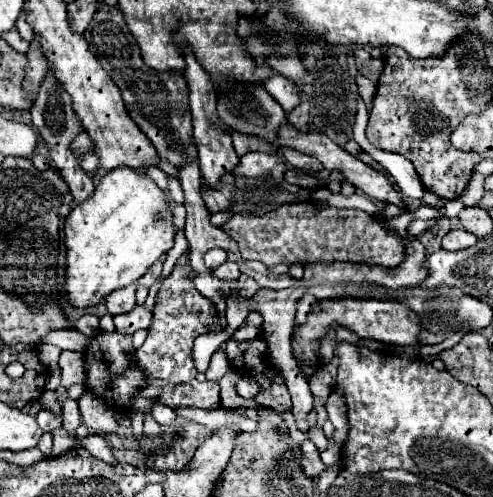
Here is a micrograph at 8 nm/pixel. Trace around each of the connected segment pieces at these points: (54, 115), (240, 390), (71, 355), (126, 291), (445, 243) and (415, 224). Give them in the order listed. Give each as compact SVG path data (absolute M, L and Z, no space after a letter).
M54 69L46 71L46 77L44 77L44 81L40 85L36 103L30 109L30 113L32 113L32 123L34 123L34 127L38 131L38 135L50 145L50 159L52 159L54 167L62 173L64 181L70 187L70 193L74 195L74 203L70 207L82 203L86 197L92 195L94 181L92 181L90 173L86 173L80 167L80 155L74 155L74 151L72 151L72 141L82 131L82 125L80 125L80 119L76 117L76 111L72 109L72 99L68 97L68 93L64 93L64 87L56 81Z
M250 376L241 377L236 384L237 393L245 399L253 399L259 391L258 384L255 382L255 379Z
M62 350L59 362L62 387L78 384L85 387L84 354Z
M128 285L124 289L116 289L116 293L110 293L106 297L106 309L108 309L108 313L112 313L112 315L128 313L136 305L136 297L134 295L136 295L134 285Z
M452 229L444 235L442 239L442 247L448 249L448 251L460 251L460 249L466 249L466 247L472 247L476 245L476 237L464 229Z
M440 218L430 220L421 220L421 219L414 220L408 225L407 231L409 235L417 237L421 233L423 233L426 229L437 224L439 220Z

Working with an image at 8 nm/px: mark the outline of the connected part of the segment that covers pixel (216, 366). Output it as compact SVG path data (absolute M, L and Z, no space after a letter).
M216 349L214 355L212 355L212 359L210 359L206 377L208 377L208 379L220 379L220 377L226 373L228 365L230 365L230 363L228 363L226 353L222 353L222 349Z

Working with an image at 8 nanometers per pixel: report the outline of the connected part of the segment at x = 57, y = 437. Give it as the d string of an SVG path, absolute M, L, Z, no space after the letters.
M60 427L60 429L56 429L56 433L54 433L54 453L52 453L50 457L60 457L62 453L66 453L66 451L72 449L72 447L74 447L72 437Z

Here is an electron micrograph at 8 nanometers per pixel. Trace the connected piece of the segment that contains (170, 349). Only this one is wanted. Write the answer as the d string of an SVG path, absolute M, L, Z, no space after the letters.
M188 253L180 257L180 261L174 267L174 273L170 273L168 279L164 279L154 305L154 319L148 327L148 337L144 345L136 351L140 367L158 379L168 379L174 385L188 383L196 377L196 367L192 363L192 343L194 339L206 331L206 325L212 323L212 315L216 313L216 307L210 299L202 297L194 283L188 281Z

